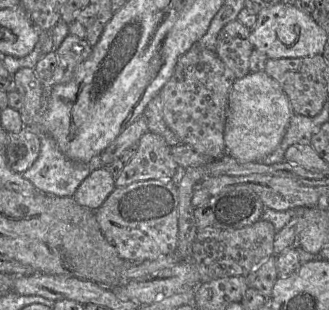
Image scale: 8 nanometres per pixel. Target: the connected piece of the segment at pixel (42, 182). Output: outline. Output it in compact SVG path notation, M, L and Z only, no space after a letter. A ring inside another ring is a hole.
M43 134L39 156L22 176L29 180L38 192L73 197L82 181L102 166L100 155L87 163L68 159L58 148L56 141L50 135Z

